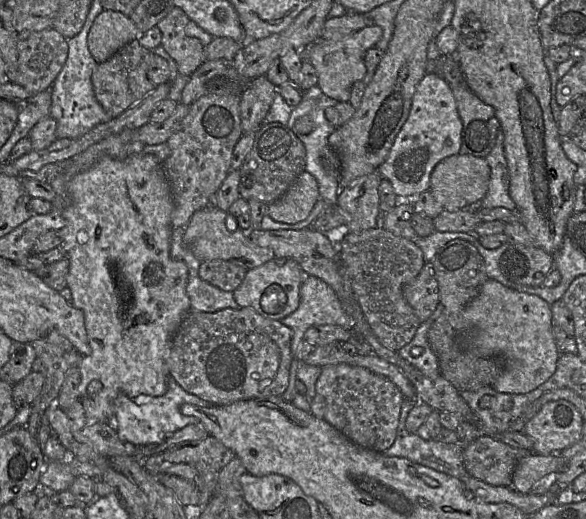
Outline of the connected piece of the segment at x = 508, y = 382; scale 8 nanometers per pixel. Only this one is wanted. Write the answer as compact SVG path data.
M490 278L455 320L460 347L478 356L503 359L503 372L493 388L506 394L529 393L555 373L561 353L553 328L551 305L544 299L519 292Z

